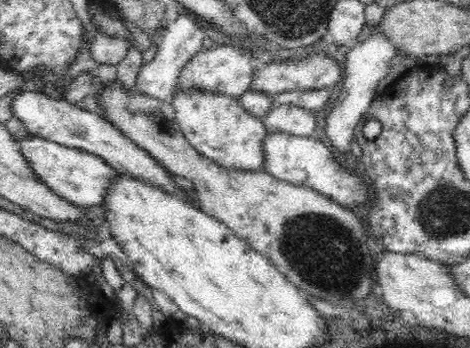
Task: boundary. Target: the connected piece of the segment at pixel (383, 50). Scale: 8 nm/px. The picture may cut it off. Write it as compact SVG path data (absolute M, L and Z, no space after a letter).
M372 27L372 33L361 42L355 42L346 50L344 78L339 85L339 90L335 95L336 103L332 113L328 115L328 125L326 125L326 135L332 145L344 155L350 156L350 141L353 138L354 129L358 125L362 115L370 109L372 101L378 89L378 83L390 73L390 65L394 59L407 57L404 52L400 52L380 28Z

